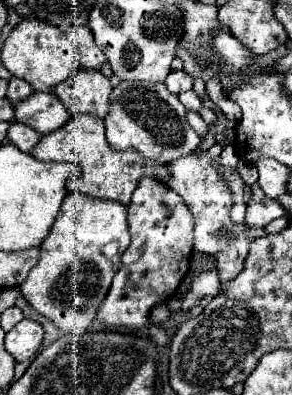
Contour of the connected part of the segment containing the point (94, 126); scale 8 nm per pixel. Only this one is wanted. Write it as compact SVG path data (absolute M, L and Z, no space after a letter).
M75 114L69 122L65 122L59 130L41 136L41 140L35 144L33 152L35 158L47 160L47 162L71 162L81 168L81 174L71 176L67 180L69 192L79 192L91 198L103 198L103 200L117 200L123 204L131 202L131 194L139 182L141 176L153 176L157 180L167 178L167 164L155 166L151 160L145 160L135 150L123 150L115 152L107 146L105 140L105 126L103 120L91 114Z

